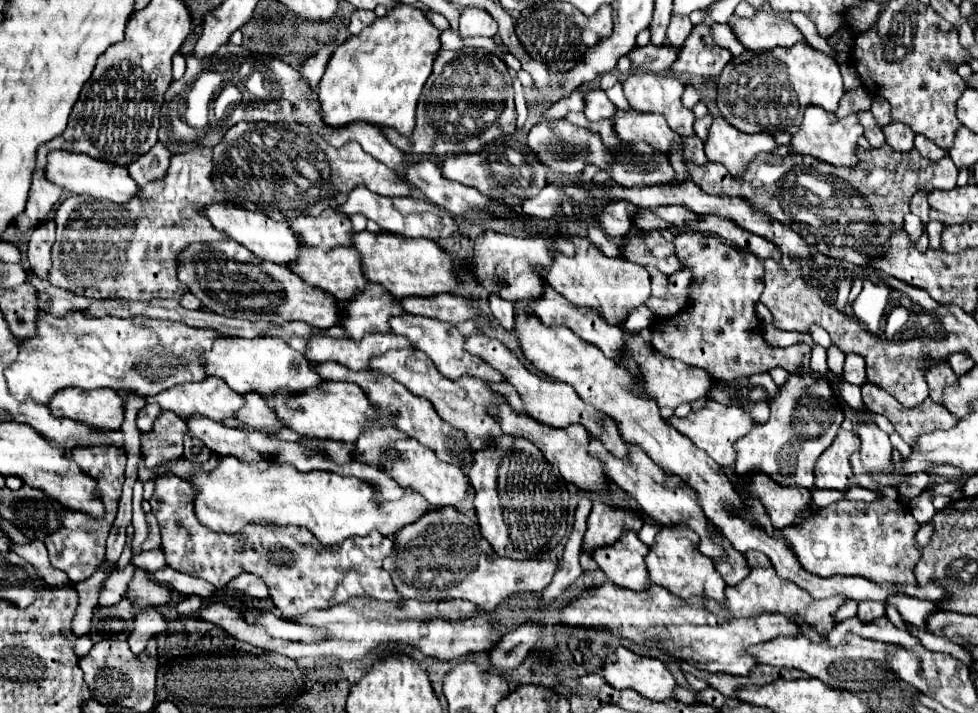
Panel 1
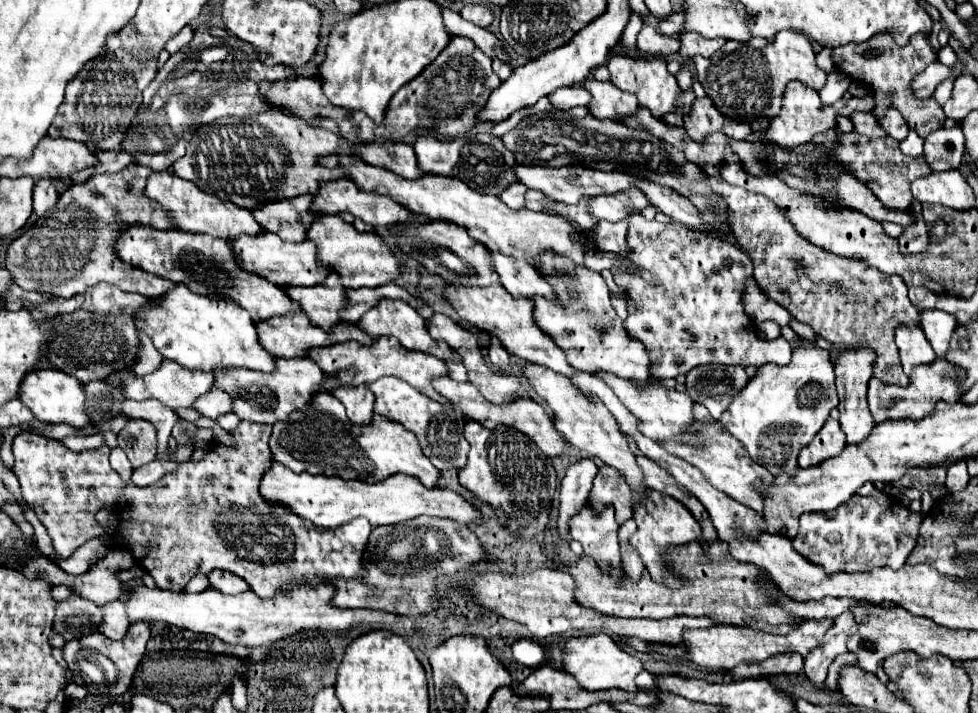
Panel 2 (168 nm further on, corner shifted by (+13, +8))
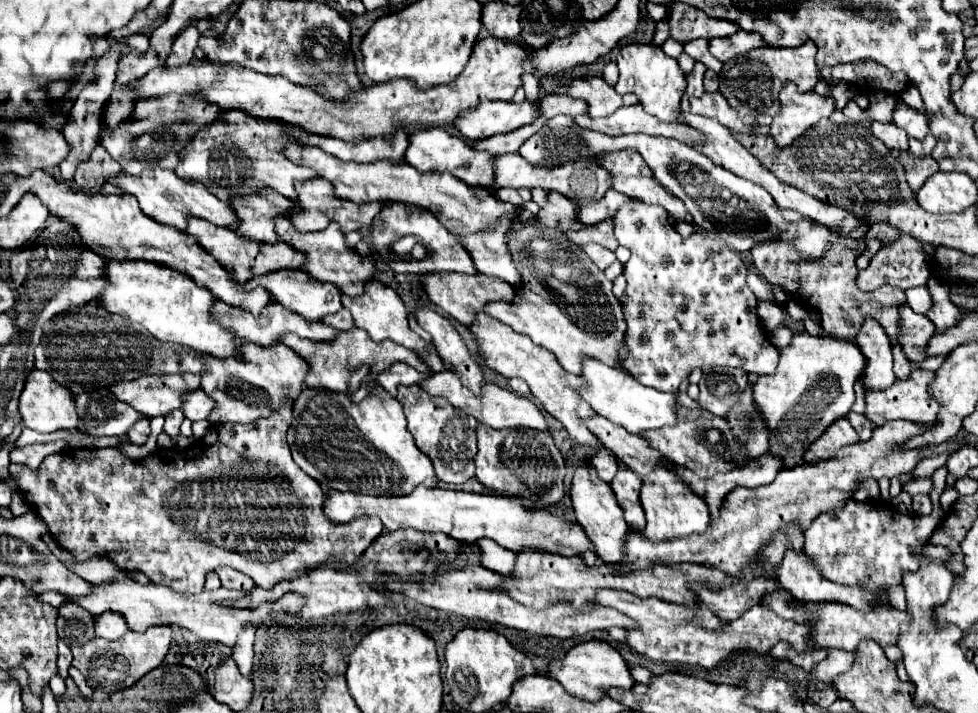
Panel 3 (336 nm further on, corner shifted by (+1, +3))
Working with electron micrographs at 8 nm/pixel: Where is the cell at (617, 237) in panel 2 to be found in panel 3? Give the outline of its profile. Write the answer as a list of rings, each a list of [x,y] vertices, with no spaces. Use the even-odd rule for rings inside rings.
[[[603,220],[595,226],[587,226],[583,232],[569,232],[569,240],[575,242],[577,246],[585,246],[589,242],[595,242],[599,246],[605,246],[607,250],[615,250],[619,244],[617,244],[617,238],[613,234],[613,220]]]

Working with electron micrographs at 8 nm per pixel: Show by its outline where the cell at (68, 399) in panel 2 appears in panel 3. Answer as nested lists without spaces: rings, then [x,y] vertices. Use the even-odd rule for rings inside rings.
[[[33,370],[27,376],[25,388],[23,388],[23,394],[19,400],[19,410],[23,416],[23,424],[37,432],[55,432],[59,428],[77,428],[79,426],[75,396],[71,394],[71,390],[67,386],[59,384],[45,370]]]

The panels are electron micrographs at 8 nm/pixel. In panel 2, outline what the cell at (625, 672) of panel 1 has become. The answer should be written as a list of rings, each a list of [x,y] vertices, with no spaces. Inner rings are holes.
[[[587,635],[587,637],[571,637],[563,649],[563,665],[561,671],[567,671],[577,679],[577,683],[585,691],[601,691],[601,689],[623,689],[637,691],[635,677],[643,671],[643,665],[637,657],[625,653],[609,635]]]

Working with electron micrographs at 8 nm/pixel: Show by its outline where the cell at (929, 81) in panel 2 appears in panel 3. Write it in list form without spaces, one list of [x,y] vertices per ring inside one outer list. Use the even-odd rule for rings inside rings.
[[[785,84],[779,98],[783,112],[771,122],[771,136],[779,148],[791,146],[821,118],[831,118],[835,112],[835,100],[831,96],[819,96],[817,92],[799,92],[795,84]]]

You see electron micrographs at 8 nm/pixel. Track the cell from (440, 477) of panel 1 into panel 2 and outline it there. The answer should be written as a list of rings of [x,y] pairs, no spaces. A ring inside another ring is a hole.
[[[315,391],[315,399],[311,399],[305,411],[293,411],[287,421],[275,423],[269,445],[275,461],[293,471],[335,475],[345,481],[363,479],[367,483],[395,473],[407,473],[417,477],[425,487],[435,487],[439,479],[439,471],[431,467],[413,433],[403,431],[399,423],[391,423],[381,415],[373,415],[371,425],[353,425],[341,401],[329,401],[329,393],[323,391]]]

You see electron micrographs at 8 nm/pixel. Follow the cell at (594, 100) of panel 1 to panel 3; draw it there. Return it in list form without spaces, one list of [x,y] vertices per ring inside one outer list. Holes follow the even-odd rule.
[[[551,94],[541,100],[541,114],[545,118],[553,118],[557,114],[579,116],[579,114],[587,114],[587,104],[583,100],[577,100],[565,94]]]

